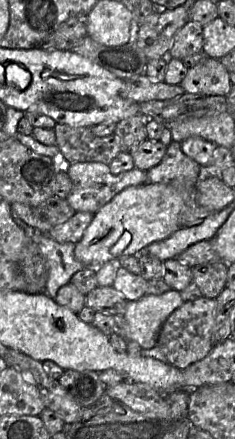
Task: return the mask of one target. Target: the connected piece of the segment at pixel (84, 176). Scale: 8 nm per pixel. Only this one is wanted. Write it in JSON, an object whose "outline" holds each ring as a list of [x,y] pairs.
{"outline":[[[98,162],[70,163],[66,173],[72,182],[66,200],[76,212],[95,214],[124,189],[147,183],[147,171],[134,168],[114,175]]]}

